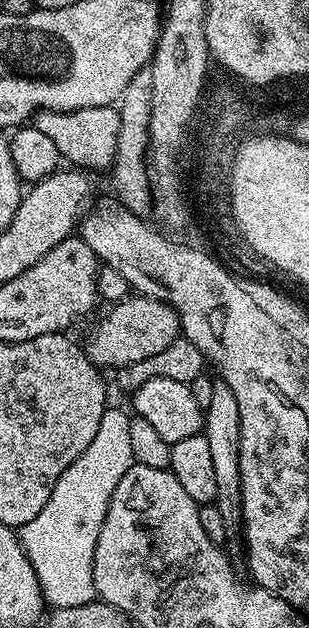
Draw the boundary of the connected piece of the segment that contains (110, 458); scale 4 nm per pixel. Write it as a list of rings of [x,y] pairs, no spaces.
[[[105,407],[102,422],[98,426],[98,434],[94,434],[94,442],[90,442],[90,446],[86,446],[86,450],[82,450],[79,458],[58,478],[54,486],[54,494],[50,494],[50,502],[42,506],[42,514],[38,514],[38,518],[25,524],[18,532],[20,545],[36,571],[40,587],[44,589],[44,599],[52,608],[82,606],[97,599],[92,577],[92,563],[98,534],[118,482],[122,482],[122,478],[134,463],[130,450],[129,413],[126,414],[122,409],[112,407]]]

